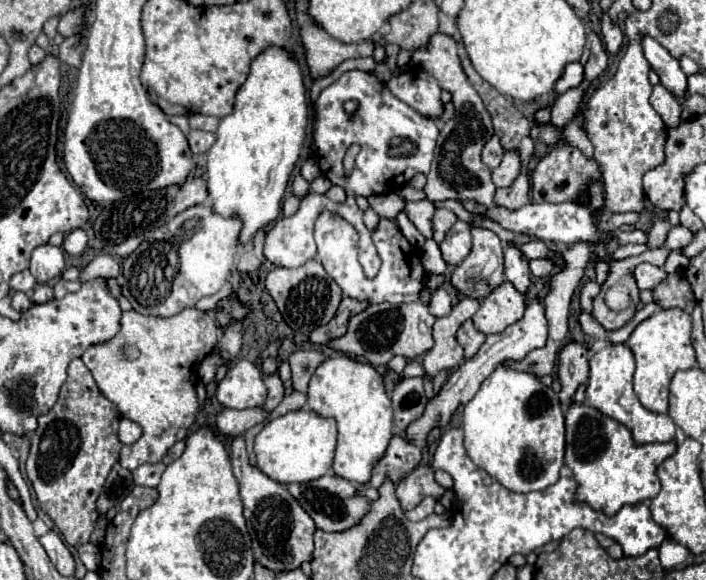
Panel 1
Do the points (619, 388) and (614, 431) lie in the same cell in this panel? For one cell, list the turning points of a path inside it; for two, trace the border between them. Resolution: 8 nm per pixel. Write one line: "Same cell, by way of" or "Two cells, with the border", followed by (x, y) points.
Two cells, with the border (590, 405), (600, 410), (602, 414), (617, 420), (620, 424), (625, 424), (626, 428), (629, 428), (630, 432), (632, 432), (634, 440), (639, 444)

